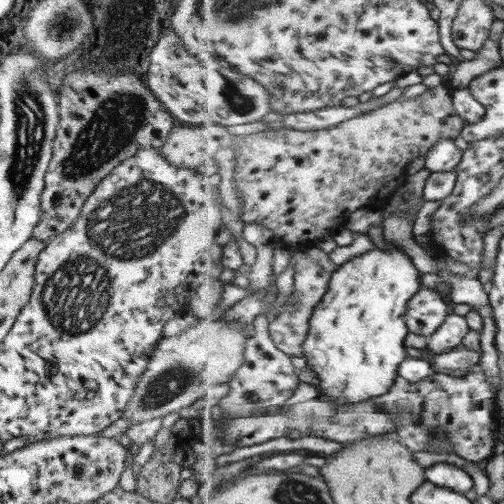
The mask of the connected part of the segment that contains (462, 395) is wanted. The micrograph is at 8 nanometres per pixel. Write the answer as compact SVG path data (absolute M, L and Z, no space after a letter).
M477 363L462 377L433 372L421 382L412 383L397 375L394 386L387 394L370 398L370 401L380 404L393 414L400 409L402 417L398 424L397 436L411 450L434 450L434 436L430 428L442 426L442 430L448 434L452 450L463 459L478 463L485 458L493 458L498 446L495 404L497 394L498 388L490 381L484 366Z

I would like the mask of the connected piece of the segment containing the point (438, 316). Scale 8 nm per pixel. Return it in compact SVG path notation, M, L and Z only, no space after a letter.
M423 286L407 307L405 319L410 332L429 337L446 322L452 303L447 302L439 291Z

